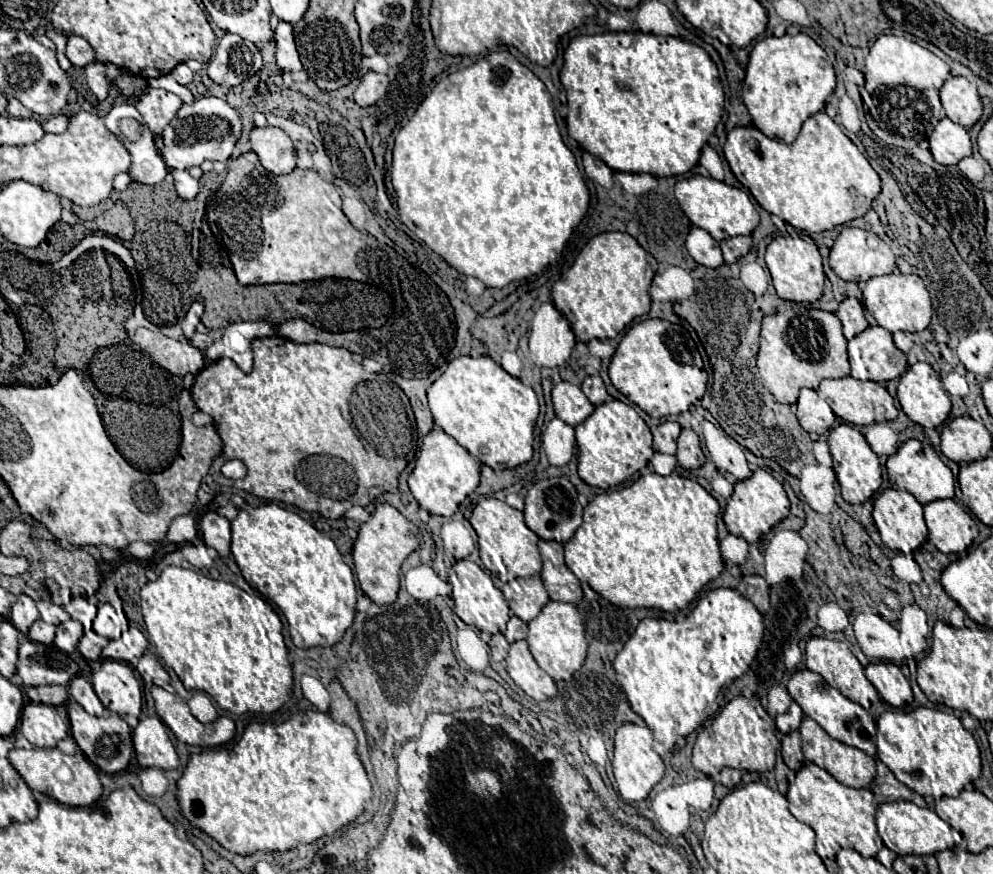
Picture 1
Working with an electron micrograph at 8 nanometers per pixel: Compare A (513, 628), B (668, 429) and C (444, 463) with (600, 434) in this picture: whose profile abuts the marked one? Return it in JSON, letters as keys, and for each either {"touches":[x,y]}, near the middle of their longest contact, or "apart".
{"A":"apart","B":{"touches":[651,441]},"C":"apart"}

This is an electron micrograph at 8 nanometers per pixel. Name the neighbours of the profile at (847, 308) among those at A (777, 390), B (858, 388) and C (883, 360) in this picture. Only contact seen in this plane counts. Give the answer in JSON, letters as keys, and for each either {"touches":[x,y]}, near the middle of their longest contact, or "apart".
{"A":{"touches":[841,327]},"B":"apart","C":{"touches":[858,334]}}

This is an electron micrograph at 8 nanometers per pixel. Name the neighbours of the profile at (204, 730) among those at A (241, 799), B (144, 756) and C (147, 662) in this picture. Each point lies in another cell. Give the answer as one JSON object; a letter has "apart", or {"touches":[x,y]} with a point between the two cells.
{"A":{"touches":[213,747]},"B":{"touches":[162,721]},"C":{"touches":[161,687]}}

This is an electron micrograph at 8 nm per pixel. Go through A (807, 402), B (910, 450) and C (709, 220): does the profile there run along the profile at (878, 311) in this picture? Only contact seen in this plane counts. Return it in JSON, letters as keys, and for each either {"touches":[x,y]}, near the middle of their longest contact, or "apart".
{"A":"apart","B":"apart","C":"apart"}

